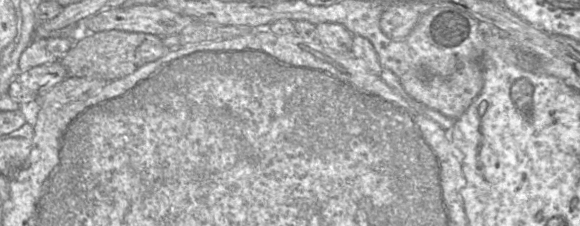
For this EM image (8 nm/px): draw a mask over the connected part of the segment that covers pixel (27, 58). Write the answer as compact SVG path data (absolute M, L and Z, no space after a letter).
M68 37L36 38L27 46L19 60L19 73L30 68L59 62L71 50L75 41Z

